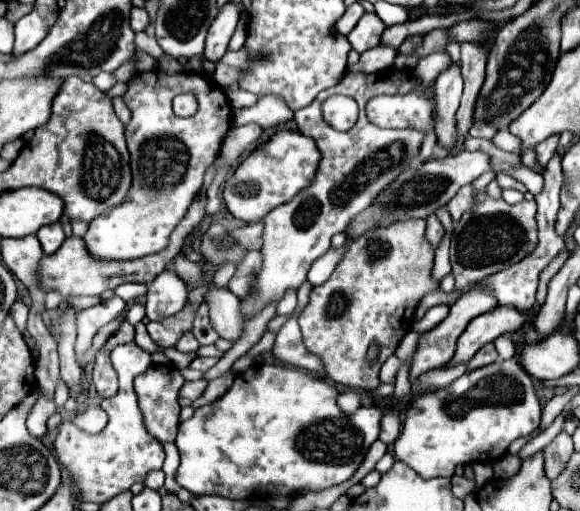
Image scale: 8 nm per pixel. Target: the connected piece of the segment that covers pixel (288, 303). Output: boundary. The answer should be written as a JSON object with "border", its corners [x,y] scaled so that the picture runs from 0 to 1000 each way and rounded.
{"border":[[[509,569],[491,573],[491,581],[478,593],[478,616],[498,616],[498,613],[505,613],[509,609],[509,597],[512,597]]]}

